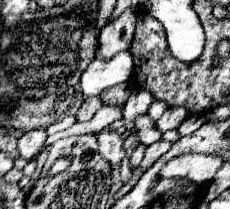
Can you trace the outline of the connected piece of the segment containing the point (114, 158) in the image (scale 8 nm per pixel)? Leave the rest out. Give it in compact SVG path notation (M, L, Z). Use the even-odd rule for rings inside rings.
M101 131L97 135L97 141L101 155L111 163L111 167L119 167L125 161L127 157L127 151L123 149L125 139L117 131Z

